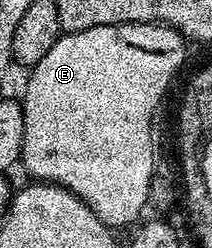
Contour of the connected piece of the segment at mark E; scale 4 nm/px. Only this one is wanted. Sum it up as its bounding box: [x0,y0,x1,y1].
[20,24,186,230]

